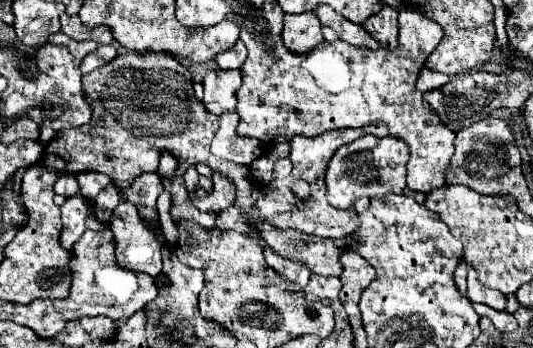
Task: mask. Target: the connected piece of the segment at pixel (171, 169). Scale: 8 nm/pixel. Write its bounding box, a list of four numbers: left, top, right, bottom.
[159,151,177,177]

